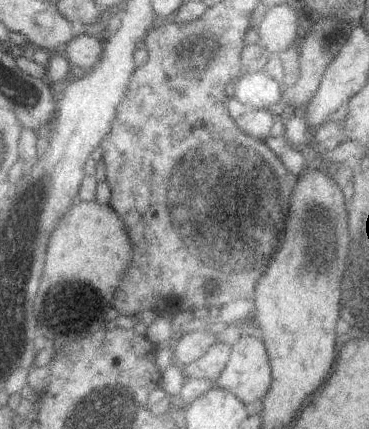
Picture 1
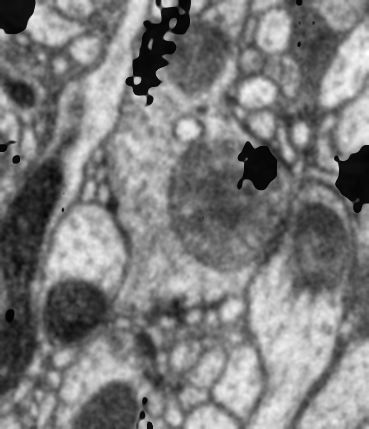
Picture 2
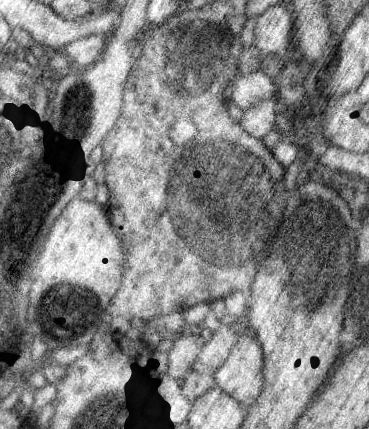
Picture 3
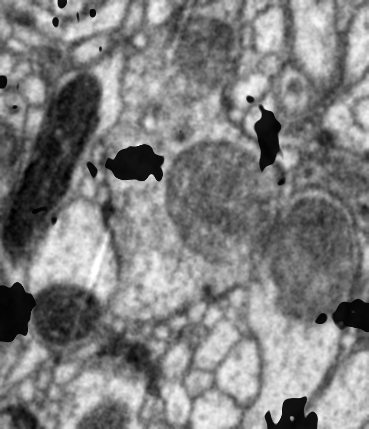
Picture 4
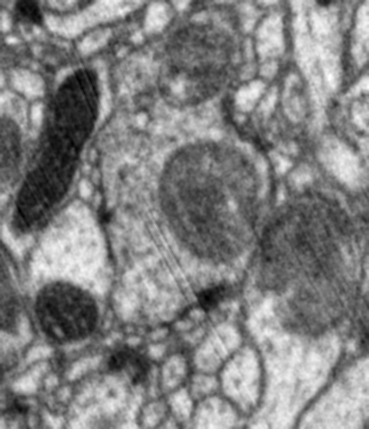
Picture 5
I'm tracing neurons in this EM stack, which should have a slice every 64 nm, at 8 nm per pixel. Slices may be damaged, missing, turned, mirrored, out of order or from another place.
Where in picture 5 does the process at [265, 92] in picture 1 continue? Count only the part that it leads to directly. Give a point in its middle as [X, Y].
[244, 99]

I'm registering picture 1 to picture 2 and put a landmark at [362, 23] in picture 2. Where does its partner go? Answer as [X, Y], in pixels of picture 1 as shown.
[362, 21]

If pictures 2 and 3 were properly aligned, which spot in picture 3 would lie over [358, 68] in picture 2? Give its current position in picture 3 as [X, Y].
[358, 65]

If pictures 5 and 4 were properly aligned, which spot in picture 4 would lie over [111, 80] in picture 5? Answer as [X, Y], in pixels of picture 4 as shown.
[115, 83]

